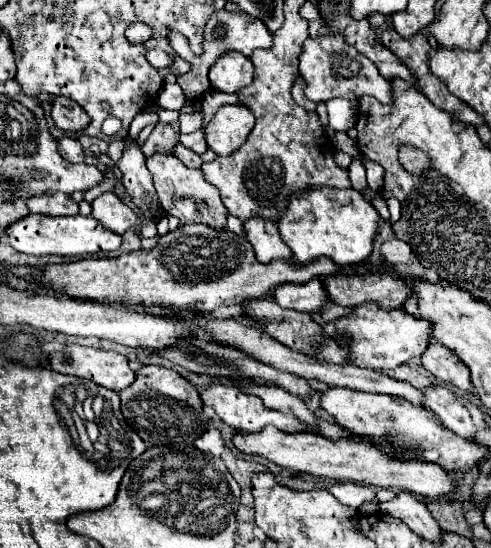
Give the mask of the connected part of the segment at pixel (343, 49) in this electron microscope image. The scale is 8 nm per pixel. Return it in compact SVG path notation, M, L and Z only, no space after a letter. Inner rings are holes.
M318 36L316 40L308 38L304 42L304 50L300 54L300 76L306 82L304 94L312 102L324 102L332 98L348 98L358 100L360 96L376 96L382 104L392 104L392 84L390 80L384 80L372 64L372 60L360 56L356 48L352 48L342 36Z

